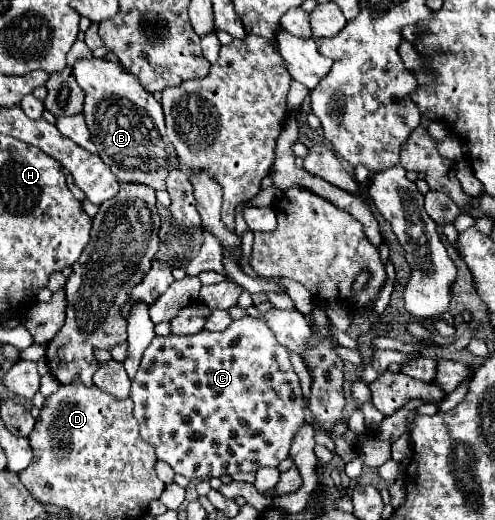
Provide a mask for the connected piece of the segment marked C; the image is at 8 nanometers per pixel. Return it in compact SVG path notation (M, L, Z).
M245 315L243 319L233 321L223 333L211 333L211 331L201 331L195 333L193 337L155 337L151 345L145 349L139 371L135 375L135 381L131 383L131 399L135 403L135 417L141 427L141 439L149 445L155 447L157 459L169 463L177 475L183 475L187 479L197 479L197 481L207 481L211 477L223 477L223 475L235 475L239 471L257 471L261 467L277 467L283 459L289 457L291 441L305 423L305 403L299 387L299 377L293 371L293 365L289 361L289 353L285 347L277 343L273 337L273 331L265 325L263 319Z

